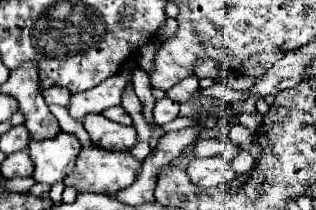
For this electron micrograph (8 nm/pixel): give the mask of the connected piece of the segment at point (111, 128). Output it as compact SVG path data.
M88 114L84 116L84 128L92 136L92 142L96 146L102 146L106 150L114 152L128 152L138 144L138 132L134 126L122 126L116 124L102 114Z

